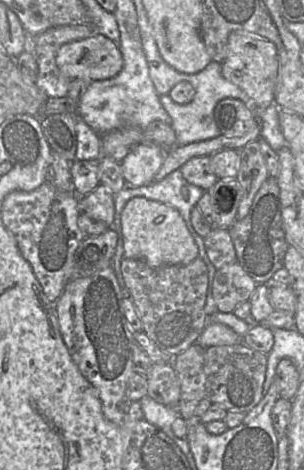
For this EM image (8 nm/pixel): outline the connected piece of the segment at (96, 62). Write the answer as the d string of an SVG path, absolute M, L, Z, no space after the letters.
M99 34L63 45L55 61L66 78L91 83L118 75L124 63L118 44Z

